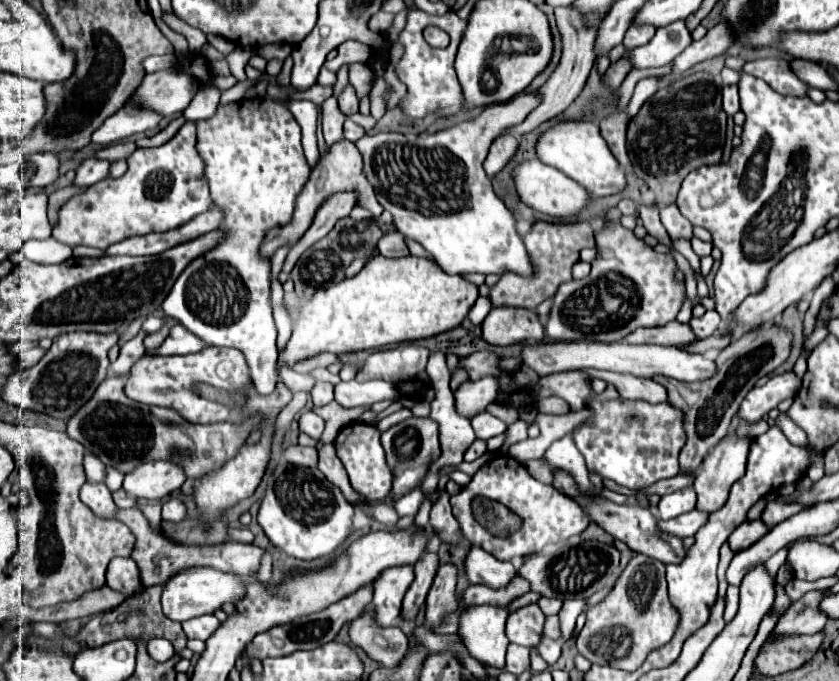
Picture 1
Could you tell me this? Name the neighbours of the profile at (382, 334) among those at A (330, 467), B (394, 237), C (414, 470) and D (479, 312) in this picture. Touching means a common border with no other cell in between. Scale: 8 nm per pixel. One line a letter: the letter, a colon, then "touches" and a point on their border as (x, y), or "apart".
A: apart
B: touches (393, 257)
C: apart
D: touches (472, 306)

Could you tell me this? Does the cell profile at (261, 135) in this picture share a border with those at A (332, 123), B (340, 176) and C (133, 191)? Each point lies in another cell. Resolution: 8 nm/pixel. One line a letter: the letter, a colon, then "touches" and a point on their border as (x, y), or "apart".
A: apart
B: touches (287, 223)
C: touches (203, 162)

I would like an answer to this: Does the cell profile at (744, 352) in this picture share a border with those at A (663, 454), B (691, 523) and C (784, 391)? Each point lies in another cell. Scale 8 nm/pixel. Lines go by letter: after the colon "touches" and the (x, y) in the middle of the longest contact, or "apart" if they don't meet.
A: touches (683, 430)
B: apart
C: touches (743, 400)

